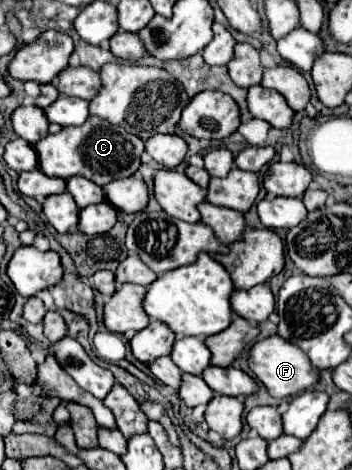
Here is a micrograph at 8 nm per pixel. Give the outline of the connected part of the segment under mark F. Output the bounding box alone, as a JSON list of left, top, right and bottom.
[247,334,319,398]

